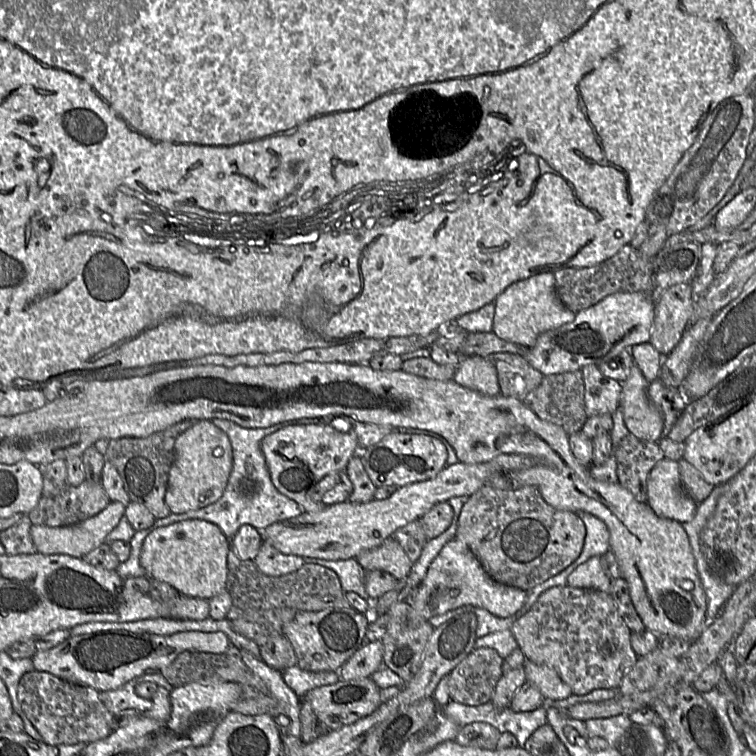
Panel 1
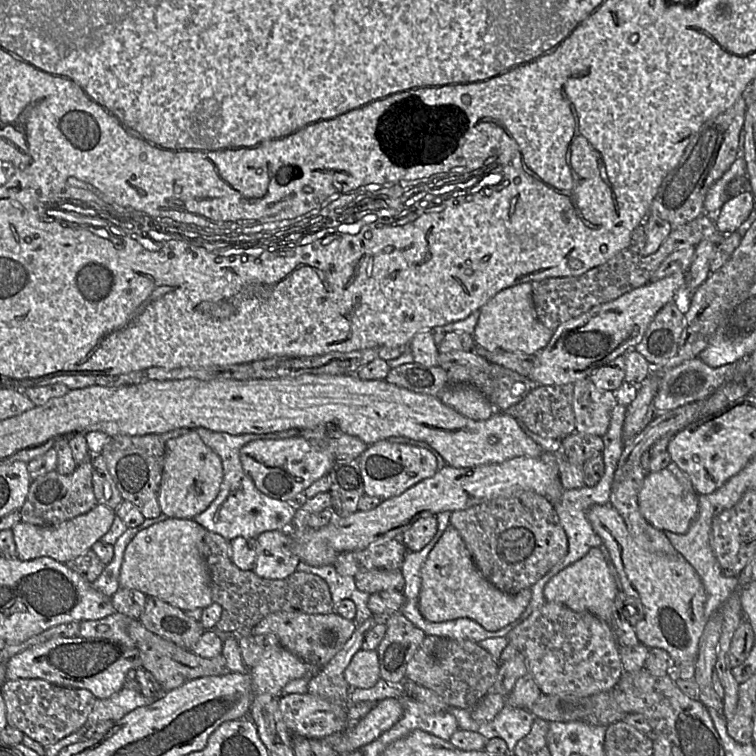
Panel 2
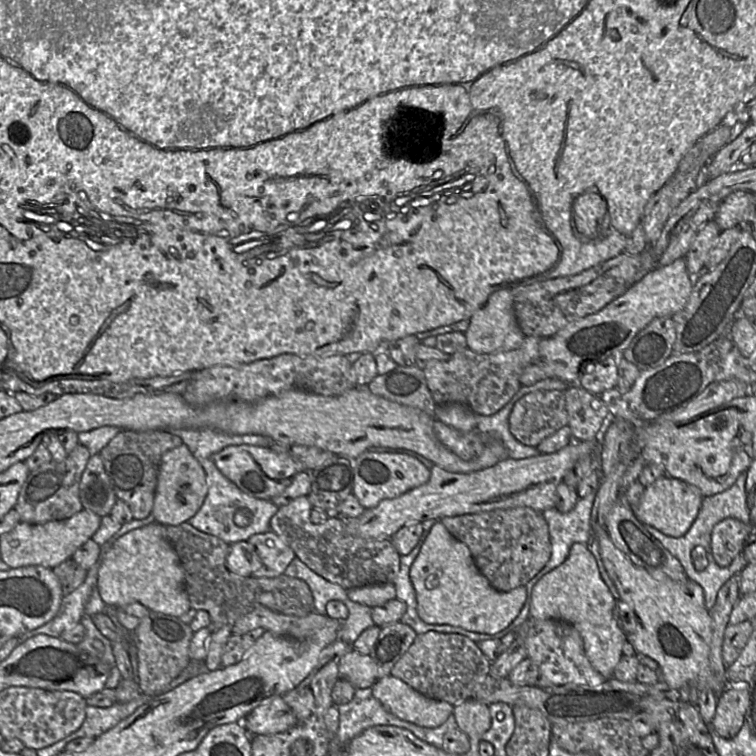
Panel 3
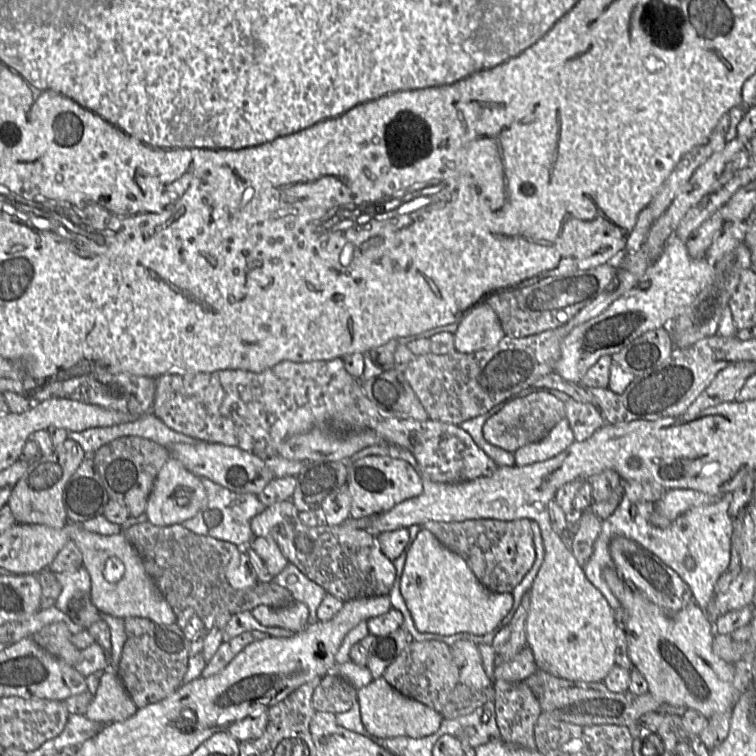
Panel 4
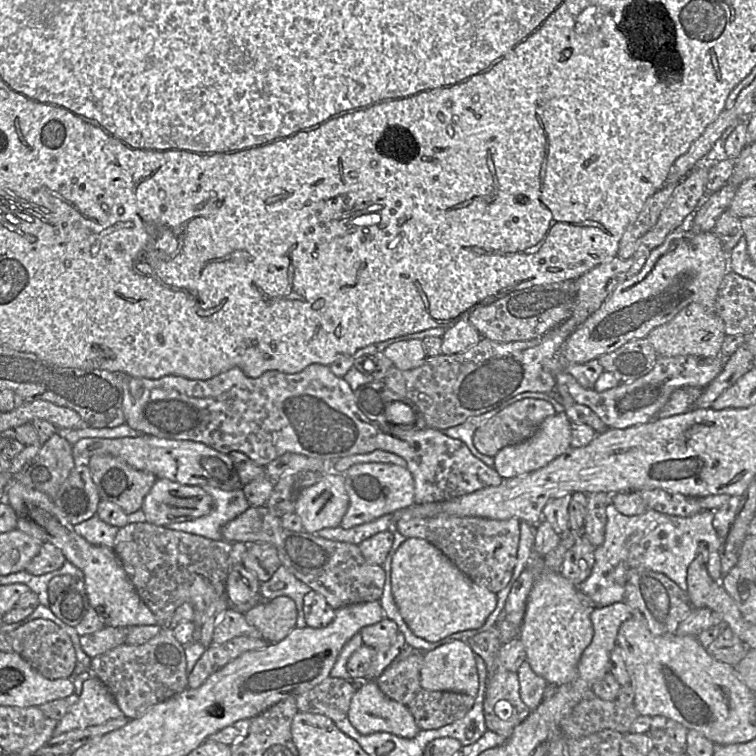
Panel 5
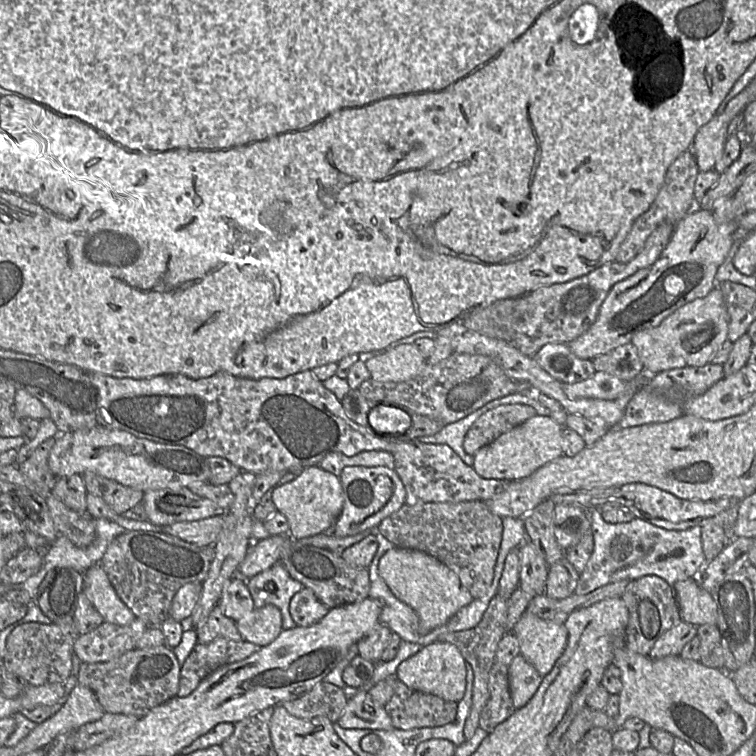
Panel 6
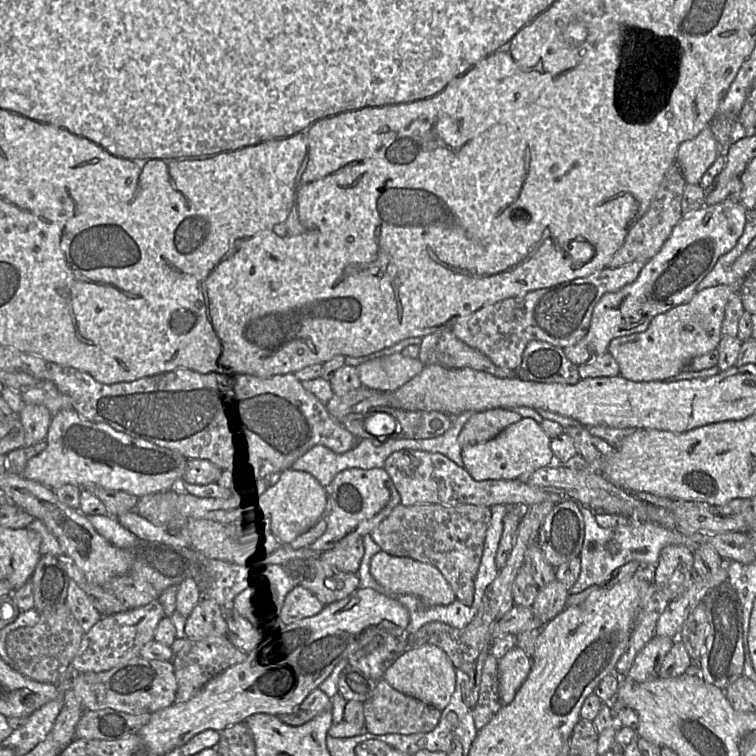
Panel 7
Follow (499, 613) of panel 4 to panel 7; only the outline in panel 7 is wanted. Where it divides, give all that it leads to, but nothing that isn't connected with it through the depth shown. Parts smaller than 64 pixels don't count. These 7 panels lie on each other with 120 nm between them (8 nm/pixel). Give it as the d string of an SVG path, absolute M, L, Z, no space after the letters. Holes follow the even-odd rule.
M380 551L370 563L370 572L383 587L395 594L410 594L419 598L425 606L449 605L457 597L441 571L435 566L408 557L392 556Z

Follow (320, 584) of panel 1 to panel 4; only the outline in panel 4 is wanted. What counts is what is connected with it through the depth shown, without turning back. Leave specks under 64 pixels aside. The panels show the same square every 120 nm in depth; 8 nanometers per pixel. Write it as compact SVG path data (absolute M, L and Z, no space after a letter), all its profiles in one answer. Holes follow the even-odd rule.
M148 520L135 524L123 530L122 533L141 556L146 572L169 603L173 612L178 615L185 608L192 607L195 614L205 622L205 627L208 624L211 625L215 618L221 614L233 615L242 611L251 611L258 605L267 605L274 608L286 607L294 601L291 592L286 587L272 581L261 582L257 580L249 588L234 589L226 577L226 570L230 560L240 550L233 543L218 540L210 536L195 534L186 529L182 524L156 526Z

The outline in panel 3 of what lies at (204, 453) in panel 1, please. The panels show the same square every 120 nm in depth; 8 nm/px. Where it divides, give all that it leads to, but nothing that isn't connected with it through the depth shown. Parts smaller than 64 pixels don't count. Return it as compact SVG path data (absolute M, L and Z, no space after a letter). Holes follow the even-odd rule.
M183 443L161 458L151 515L162 525L179 525L190 520L201 508L208 492L206 474L198 460Z

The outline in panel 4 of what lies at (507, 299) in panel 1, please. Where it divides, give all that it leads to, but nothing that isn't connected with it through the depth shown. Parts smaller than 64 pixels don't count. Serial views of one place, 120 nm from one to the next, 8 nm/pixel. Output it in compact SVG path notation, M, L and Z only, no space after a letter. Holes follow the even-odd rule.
M481 302L458 323L454 346L457 352L471 353L497 346L504 336L495 311Z

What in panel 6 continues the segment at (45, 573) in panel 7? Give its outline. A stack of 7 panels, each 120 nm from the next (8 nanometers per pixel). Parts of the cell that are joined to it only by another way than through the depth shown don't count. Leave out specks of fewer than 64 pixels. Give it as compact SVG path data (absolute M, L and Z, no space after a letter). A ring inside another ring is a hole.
M57 567L50 570L39 585L35 603L52 622L71 623L83 588L82 573L71 568Z

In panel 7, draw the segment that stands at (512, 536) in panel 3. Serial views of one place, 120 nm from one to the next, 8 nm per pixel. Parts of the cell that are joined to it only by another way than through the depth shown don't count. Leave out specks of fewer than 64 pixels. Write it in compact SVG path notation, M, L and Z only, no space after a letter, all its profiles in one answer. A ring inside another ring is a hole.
M399 504L371 532L371 536L383 552L392 556L412 558L438 568L457 599L470 606L474 600L474 582L483 555L491 515L490 507L471 504Z

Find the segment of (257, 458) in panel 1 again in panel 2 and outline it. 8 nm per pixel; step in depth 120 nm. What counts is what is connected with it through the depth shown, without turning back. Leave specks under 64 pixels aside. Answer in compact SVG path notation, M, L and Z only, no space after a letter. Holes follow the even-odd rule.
M204 428L194 430L198 433L202 441L221 458L223 480L214 501L205 511L193 519L203 526L206 531L217 533L229 542L237 537L256 539L259 534L265 531L282 530L287 532L298 509L294 501L278 500L260 492L256 488L252 478L244 471L241 465L240 450L244 445L252 441L301 437L301 430L303 429L292 428L274 433L241 435L214 432ZM164 514L156 518L145 519L145 521L134 528L128 528L115 542L114 555L112 560L105 566L103 572L98 578L92 582L93 588L100 591L106 596L112 596L119 588L119 575L121 564L124 556L124 551L133 539L133 537L141 530L156 524L160 521L166 520L168 517Z

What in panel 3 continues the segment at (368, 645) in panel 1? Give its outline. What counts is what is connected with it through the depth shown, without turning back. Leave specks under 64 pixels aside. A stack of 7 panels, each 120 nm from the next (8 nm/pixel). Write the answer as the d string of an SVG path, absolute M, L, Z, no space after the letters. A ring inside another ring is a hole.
M355 650L341 657L338 670L340 677L358 689L371 688L377 680L376 666L370 654L361 654Z

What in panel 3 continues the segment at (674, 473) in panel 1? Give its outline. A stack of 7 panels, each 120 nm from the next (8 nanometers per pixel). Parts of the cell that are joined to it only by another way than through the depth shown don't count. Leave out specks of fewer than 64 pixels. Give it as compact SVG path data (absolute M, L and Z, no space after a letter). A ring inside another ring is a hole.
M663 474L644 488L634 514L644 525L650 525L671 537L683 536L691 527L701 507L703 496L696 487Z

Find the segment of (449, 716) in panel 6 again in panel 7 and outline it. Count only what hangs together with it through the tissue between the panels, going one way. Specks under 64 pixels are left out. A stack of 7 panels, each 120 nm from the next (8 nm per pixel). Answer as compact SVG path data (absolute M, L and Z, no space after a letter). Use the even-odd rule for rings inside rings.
M381 679L377 682L372 697L364 703L364 726L373 734L416 734L432 731L439 723L442 710L394 689Z

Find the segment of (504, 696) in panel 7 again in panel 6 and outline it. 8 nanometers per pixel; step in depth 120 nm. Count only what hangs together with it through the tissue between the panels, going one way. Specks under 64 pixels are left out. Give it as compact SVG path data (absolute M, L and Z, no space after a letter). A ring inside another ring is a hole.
M522 654L508 666L509 690L516 709L525 706L541 684L542 677Z

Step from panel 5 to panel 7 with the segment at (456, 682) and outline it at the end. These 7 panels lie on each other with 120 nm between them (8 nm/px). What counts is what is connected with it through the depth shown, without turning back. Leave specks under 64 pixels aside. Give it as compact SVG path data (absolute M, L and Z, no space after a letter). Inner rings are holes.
M423 645L408 648L399 655L386 668L382 679L397 691L443 710L449 704L455 691L456 668L441 648L434 645Z

